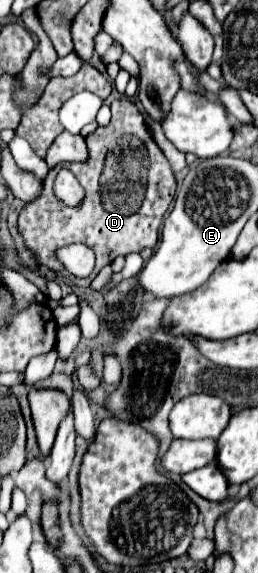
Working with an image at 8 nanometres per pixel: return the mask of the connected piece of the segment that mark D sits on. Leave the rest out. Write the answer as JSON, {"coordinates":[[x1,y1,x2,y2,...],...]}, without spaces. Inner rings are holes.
{"coordinates":[[114,101,110,125,100,127,96,133,88,135,86,143,90,149,90,159,86,163,60,163,58,167,50,169,44,181,42,195,34,203,24,205,18,215,18,231,24,239,24,245,30,249,34,261,50,269,52,273,62,273,62,265,54,257,56,247,84,243,94,249,94,273,88,279,70,279,78,287,90,287,94,275,98,275,98,271,104,265,110,265,118,255,128,255,132,251,142,251,144,247,154,247,158,241,160,225,164,221,164,213,176,193,176,177,170,169,170,163,160,147,154,143,152,135,146,129,142,113,132,101,128,101,128,107,122,101],[98,159,106,159,106,167,104,161,100,161,100,173],[60,169,70,169,86,191,86,197,78,207,68,207,54,195,54,179]]}

